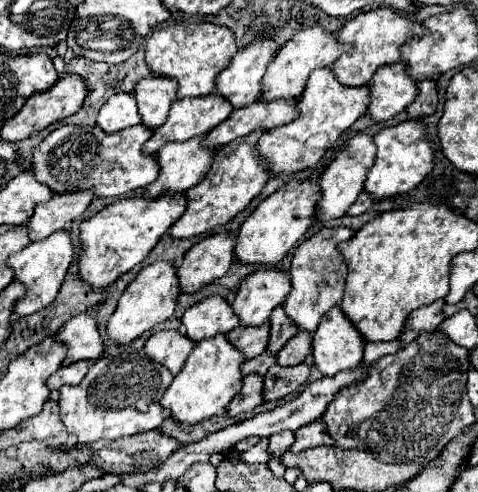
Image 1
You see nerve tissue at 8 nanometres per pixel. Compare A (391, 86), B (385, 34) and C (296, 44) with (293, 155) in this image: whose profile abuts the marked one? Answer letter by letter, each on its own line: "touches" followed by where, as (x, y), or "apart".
A: touches (369, 98)
B: touches (343, 83)
C: touches (308, 78)

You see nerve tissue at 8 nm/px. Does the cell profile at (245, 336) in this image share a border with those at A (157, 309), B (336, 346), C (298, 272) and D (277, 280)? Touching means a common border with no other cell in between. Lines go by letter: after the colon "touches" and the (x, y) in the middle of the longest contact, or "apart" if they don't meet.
A: apart
B: apart
C: apart
D: touches (253, 326)

